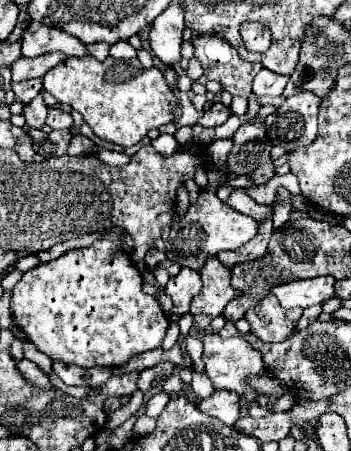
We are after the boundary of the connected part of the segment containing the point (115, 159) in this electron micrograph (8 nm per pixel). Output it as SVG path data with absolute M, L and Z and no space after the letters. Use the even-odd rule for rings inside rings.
M100 149L100 153L98 153L98 157L102 159L102 161L110 161L110 165L124 165L124 163L128 163L128 155L124 155L124 153L120 153L120 151L108 151L108 149Z

